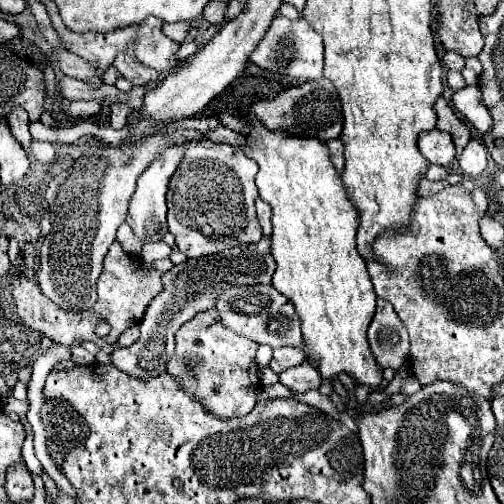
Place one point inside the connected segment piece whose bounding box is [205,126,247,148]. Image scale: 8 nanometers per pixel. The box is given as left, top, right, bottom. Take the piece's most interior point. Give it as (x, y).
(221, 134)

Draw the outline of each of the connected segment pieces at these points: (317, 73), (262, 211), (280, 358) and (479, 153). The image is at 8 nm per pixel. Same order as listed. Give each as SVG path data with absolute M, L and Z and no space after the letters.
M275 16L271 22L271 28L259 42L259 46L253 50L249 60L265 70L285 70L289 76L297 78L299 82L317 80L323 76L323 40L321 36L309 26L305 18L299 18L297 22L291 22L283 16Z
M257 198L257 220L261 224L263 236L271 236L271 206L265 204L261 198Z
M275 348L273 350L273 358L269 362L269 368L275 370L277 374L291 368L291 366L297 366L297 364L303 364L305 362L305 354L299 350L299 348Z
M471 138L457 162L465 176L479 176L487 168L487 148L479 140Z

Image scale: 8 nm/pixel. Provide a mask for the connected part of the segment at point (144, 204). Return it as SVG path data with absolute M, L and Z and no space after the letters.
M175 144L165 148L151 164L149 168L139 176L137 180L137 190L129 200L129 214L127 214L127 224L131 226L131 230L145 242L149 240L161 240L161 236L167 232L167 206L165 206L165 194L169 188L169 180L175 174L175 168L179 166L179 160L183 160L183 148L185 144Z

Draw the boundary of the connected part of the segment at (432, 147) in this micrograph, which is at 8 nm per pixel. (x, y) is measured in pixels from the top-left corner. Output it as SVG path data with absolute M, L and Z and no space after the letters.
M437 128L419 134L419 150L431 164L447 166L455 160L455 144L451 140L451 134Z

